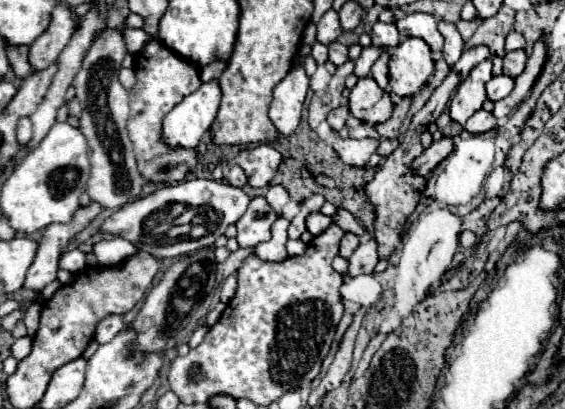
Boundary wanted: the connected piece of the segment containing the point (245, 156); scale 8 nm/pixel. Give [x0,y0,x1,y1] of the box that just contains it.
[238,144,278,188]

